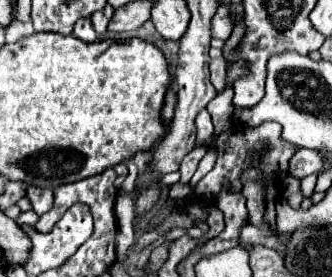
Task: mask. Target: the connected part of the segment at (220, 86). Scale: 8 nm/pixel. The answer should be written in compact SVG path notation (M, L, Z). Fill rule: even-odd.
M219 57L219 59L213 59L211 65L211 83L217 91L223 91L225 89L225 59Z

